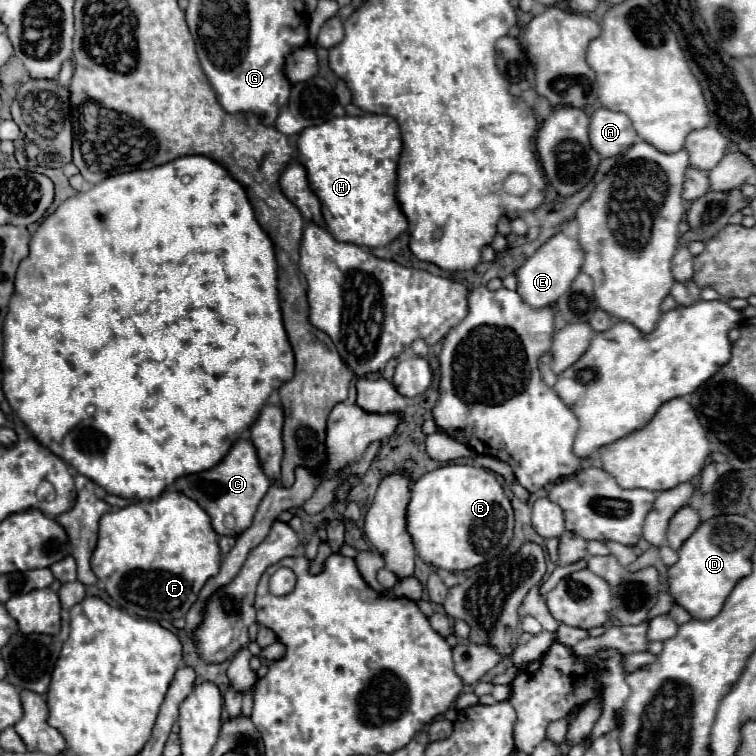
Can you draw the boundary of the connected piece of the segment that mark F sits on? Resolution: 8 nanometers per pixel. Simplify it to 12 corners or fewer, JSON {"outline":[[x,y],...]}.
{"outline":[[162,492],[100,518],[90,564],[112,600],[186,616],[220,570],[196,500]]}

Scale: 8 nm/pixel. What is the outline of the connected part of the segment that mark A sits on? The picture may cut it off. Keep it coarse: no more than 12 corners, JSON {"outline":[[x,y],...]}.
{"outline":[[598,108],[590,116],[590,144],[602,158],[636,142],[624,112]]}

